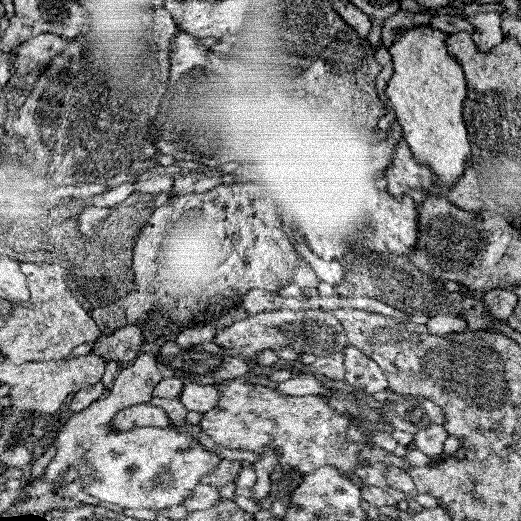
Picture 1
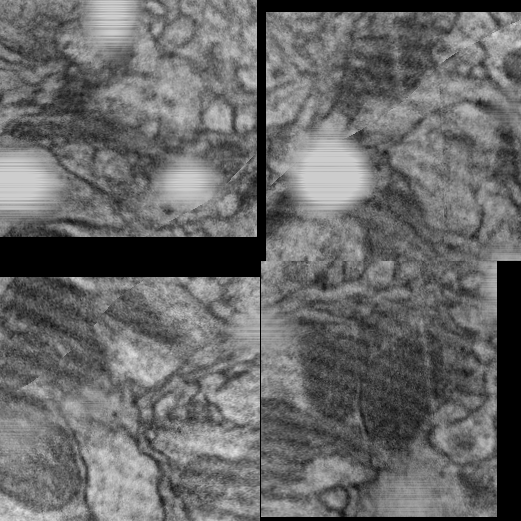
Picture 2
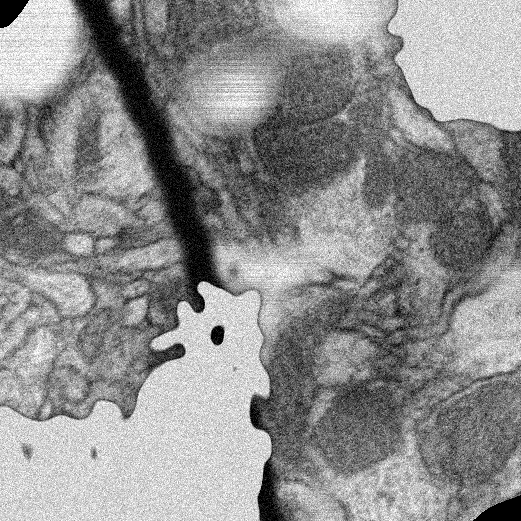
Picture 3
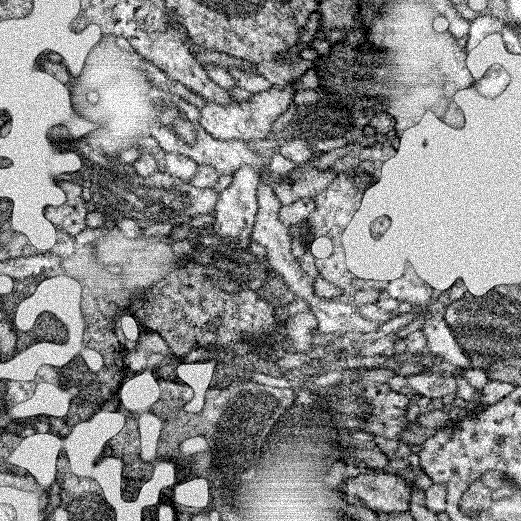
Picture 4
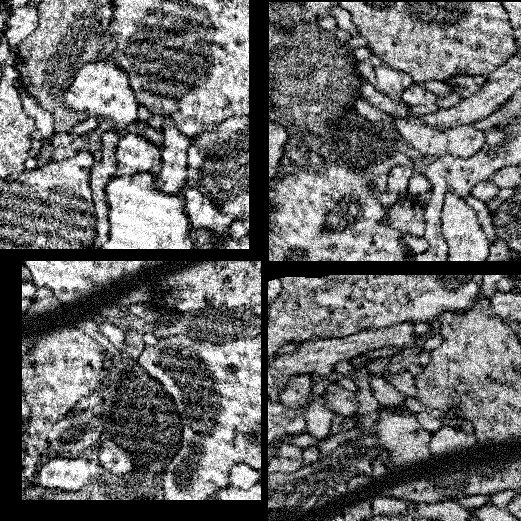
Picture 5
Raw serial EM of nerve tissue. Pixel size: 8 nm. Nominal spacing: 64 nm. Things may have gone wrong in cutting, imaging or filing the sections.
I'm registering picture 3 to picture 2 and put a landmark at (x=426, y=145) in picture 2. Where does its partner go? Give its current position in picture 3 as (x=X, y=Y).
(x=113, y=171)

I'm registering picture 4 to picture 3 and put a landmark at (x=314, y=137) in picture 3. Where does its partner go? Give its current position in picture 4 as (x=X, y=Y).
(x=249, y=440)

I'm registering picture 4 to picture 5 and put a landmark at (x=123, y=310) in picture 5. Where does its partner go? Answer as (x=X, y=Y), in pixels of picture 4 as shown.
(x=305, y=364)

